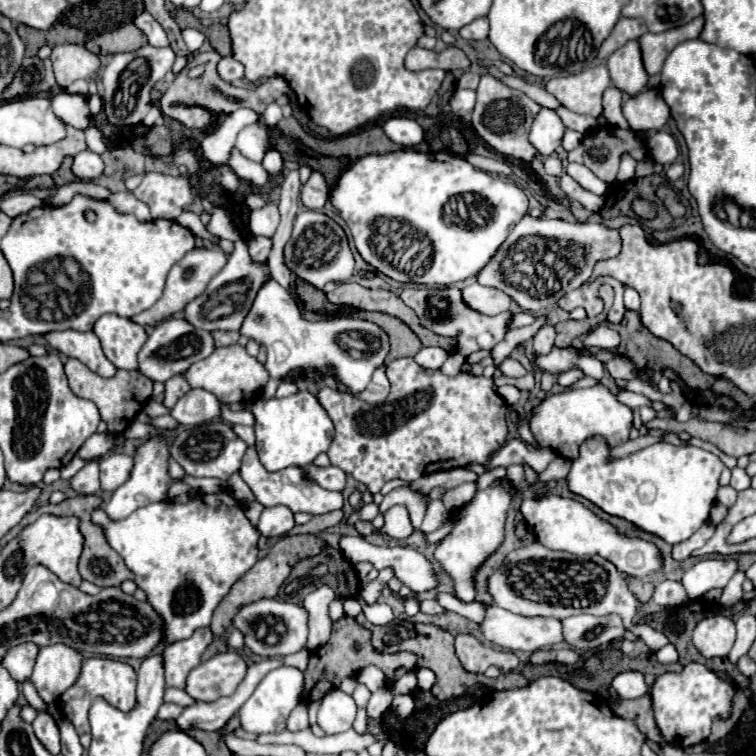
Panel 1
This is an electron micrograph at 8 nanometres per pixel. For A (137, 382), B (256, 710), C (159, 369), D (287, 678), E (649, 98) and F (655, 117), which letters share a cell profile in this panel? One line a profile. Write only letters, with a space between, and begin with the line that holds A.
A
B D
C
E F

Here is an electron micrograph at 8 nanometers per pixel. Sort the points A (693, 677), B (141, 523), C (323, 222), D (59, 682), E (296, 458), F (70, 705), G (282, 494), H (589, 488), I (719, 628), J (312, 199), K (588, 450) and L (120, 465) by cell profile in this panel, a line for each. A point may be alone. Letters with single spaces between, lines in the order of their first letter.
A
B
C
D
E
F
G
H K
I
J
L

